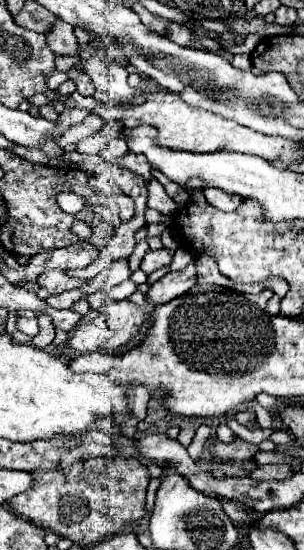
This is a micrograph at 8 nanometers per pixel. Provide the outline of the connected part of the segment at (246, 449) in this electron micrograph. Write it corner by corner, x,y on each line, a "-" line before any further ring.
216,440
214,448
212,448
212,456
214,460
234,460
234,462
246,462
246,460
252,460
252,456
258,452
258,446
254,444
248,444
244,440
236,440
232,444
222,444

